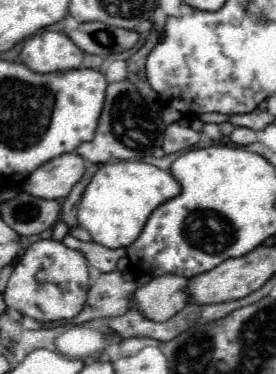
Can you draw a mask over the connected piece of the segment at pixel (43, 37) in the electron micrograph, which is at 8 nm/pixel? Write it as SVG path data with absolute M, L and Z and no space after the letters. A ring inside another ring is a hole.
M46 30L24 42L20 58L30 70L44 74L80 68L84 52L64 32Z

